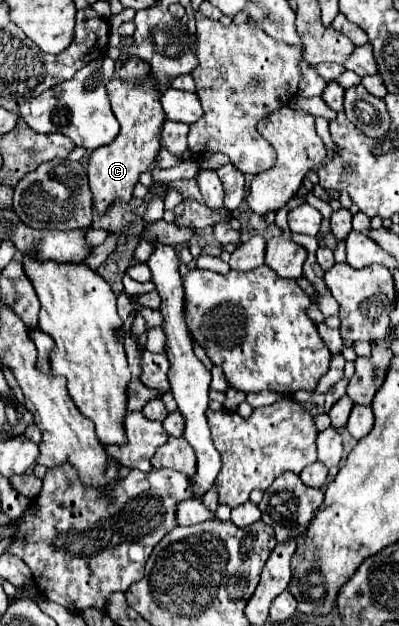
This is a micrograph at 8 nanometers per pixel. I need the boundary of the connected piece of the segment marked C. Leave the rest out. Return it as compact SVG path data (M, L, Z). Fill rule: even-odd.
M112 79L106 85L112 111L120 121L120 133L108 145L102 145L92 151L88 157L88 183L92 191L92 205L98 215L106 215L114 201L128 203L132 199L132 189L138 183L142 171L150 169L158 155L160 129L164 125L164 109L160 105L158 93L154 93L154 81L144 81L142 85L130 85L122 79Z

